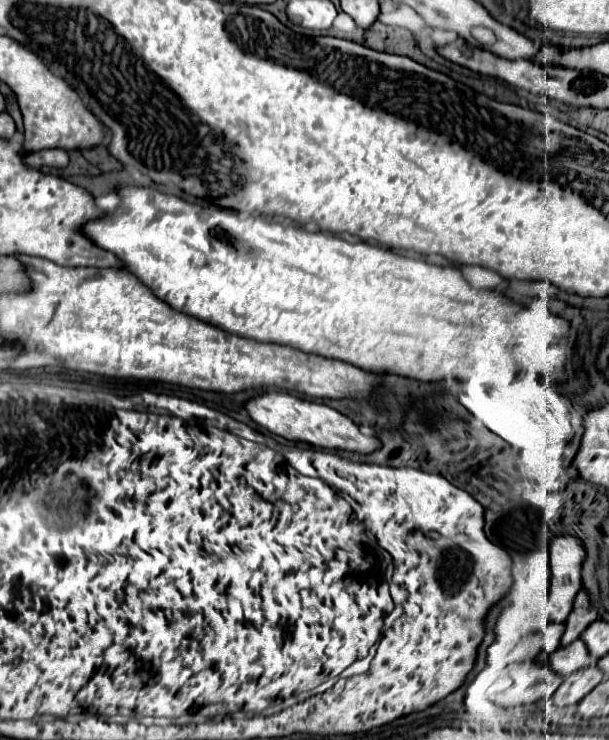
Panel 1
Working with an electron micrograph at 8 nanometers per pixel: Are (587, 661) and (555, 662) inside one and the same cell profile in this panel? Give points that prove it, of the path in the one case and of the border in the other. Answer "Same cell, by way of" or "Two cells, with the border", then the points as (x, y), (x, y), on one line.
Same cell, by way of (571, 662)

